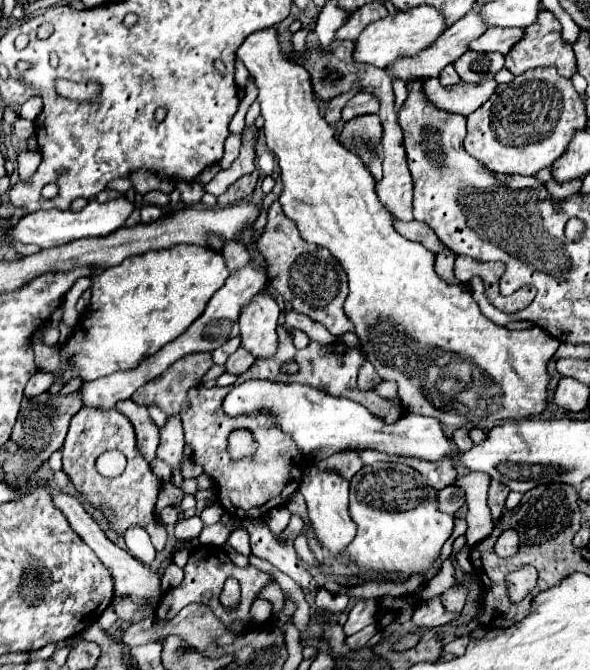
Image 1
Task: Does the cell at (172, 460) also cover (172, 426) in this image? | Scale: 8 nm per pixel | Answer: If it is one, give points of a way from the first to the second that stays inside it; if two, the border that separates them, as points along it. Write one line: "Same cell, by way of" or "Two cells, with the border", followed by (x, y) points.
Same cell, by way of (168, 457)

